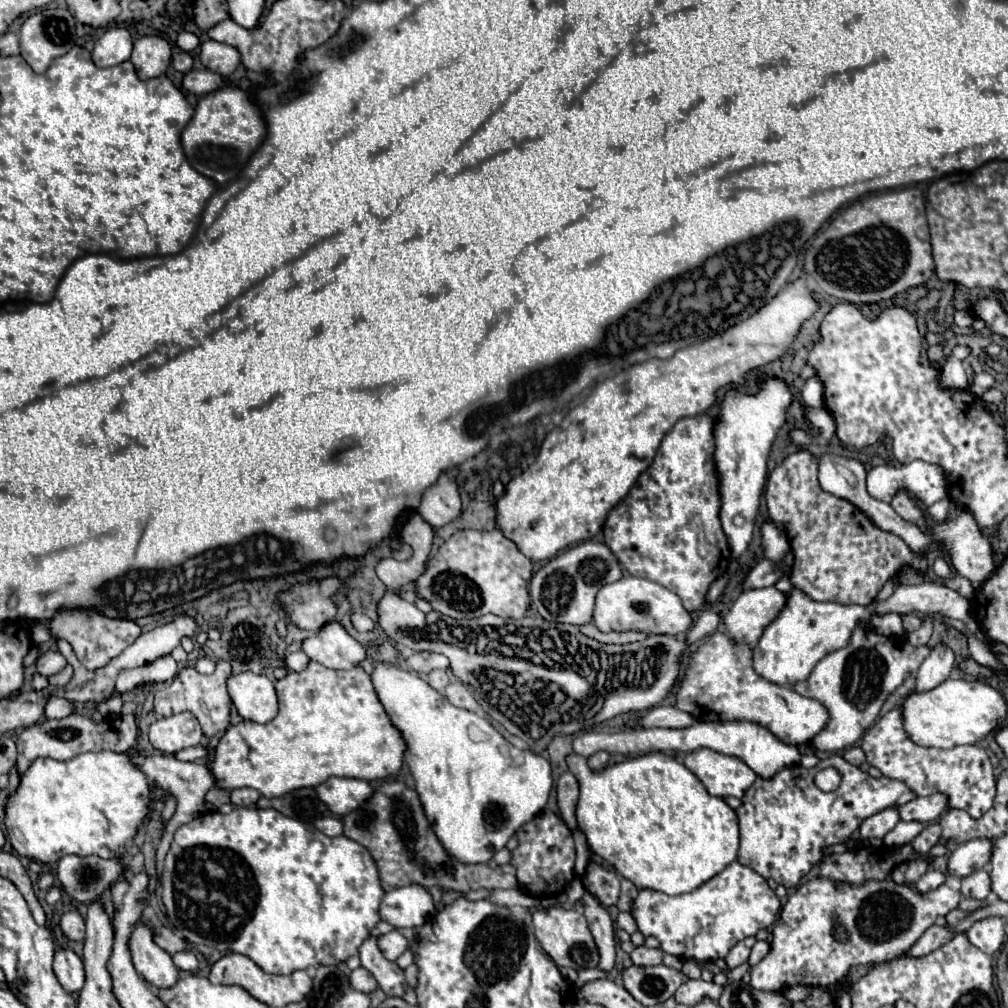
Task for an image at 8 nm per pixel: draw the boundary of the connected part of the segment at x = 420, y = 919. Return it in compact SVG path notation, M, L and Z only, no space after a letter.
M418 884L386 892L380 904L380 918L394 928L416 928L434 916L432 894Z

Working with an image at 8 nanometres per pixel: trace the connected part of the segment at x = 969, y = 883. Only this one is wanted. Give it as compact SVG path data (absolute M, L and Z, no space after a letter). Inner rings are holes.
M976 870L970 876L962 878L962 888L960 888L964 898L974 898L974 900L984 900L990 894L990 876L986 870Z

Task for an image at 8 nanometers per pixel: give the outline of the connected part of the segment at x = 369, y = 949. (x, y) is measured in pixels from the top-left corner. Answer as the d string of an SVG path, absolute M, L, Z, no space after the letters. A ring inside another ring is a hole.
M366 938L360 946L360 962L362 966L378 980L380 988L386 996L402 996L404 994L404 972L396 966L396 962L390 962L382 956L382 952L376 946L376 938Z

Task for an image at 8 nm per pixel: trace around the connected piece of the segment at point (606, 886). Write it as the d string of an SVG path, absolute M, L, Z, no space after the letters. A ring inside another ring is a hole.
M590 862L586 866L586 874L582 876L582 884L602 906L612 906L618 900L620 894L620 880L618 874L602 864Z

